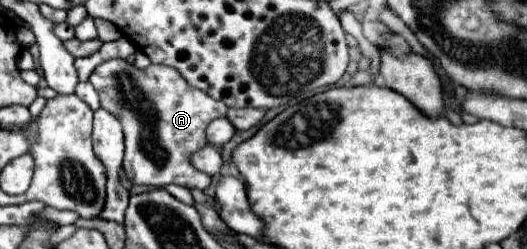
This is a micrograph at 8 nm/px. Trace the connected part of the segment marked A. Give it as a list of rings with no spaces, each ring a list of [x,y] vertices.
[[[115,58],[99,64],[89,82],[99,92],[101,108],[105,108],[107,112],[115,112],[123,124],[123,170],[131,184],[157,188],[177,184],[202,191],[211,184],[209,174],[193,168],[191,156],[205,144],[209,144],[205,130],[209,122],[227,114],[225,104],[193,88],[175,68],[161,64],[151,64],[147,70],[135,68],[133,76],[133,64]]]

